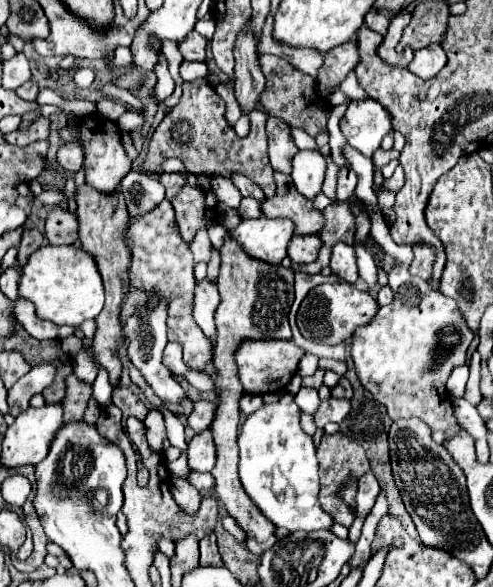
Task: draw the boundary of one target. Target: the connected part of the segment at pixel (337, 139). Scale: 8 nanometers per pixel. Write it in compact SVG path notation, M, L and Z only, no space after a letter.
M346 103L334 107L328 119L327 129L329 132L329 145L331 148L332 159L338 169L349 167L348 162L343 156L343 147L347 144L347 140L340 130L340 120L346 111Z

